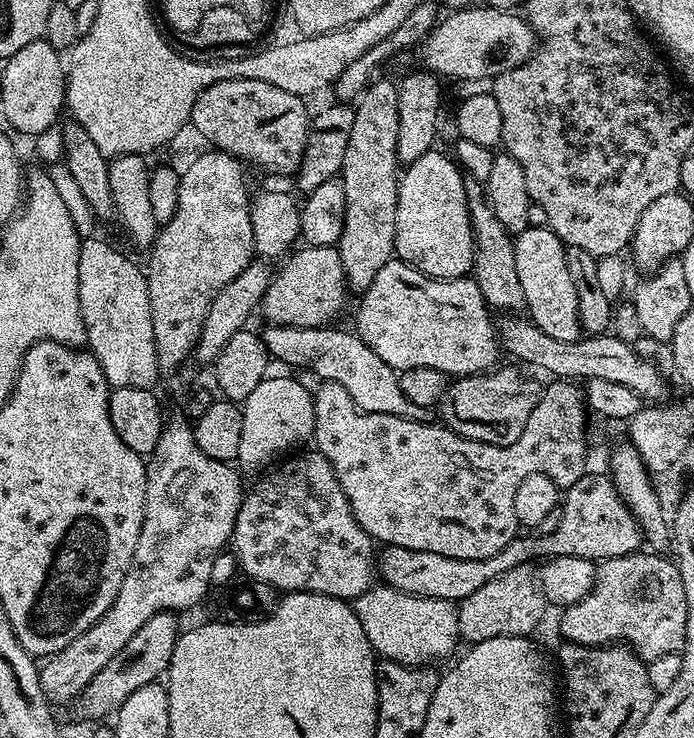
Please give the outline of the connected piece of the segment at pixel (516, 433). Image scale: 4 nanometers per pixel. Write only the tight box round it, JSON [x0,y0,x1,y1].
[438,367,542,446]

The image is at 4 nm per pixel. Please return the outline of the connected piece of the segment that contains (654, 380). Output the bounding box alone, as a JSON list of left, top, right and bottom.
[498,314,665,402]

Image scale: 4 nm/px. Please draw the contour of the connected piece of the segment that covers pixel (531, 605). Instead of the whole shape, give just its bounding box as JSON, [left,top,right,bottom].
[458,567,546,645]

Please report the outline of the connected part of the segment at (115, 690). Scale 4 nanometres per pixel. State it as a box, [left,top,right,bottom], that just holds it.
[70,612,182,721]

